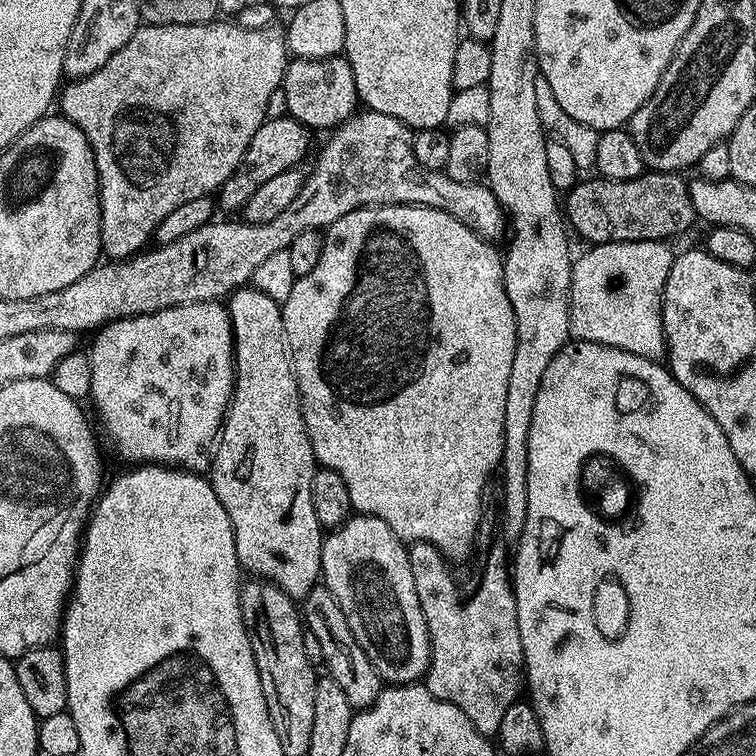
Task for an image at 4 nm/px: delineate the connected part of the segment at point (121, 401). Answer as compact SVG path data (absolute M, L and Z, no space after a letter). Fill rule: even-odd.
M203 300L193 304L176 304L172 308L163 308L157 312L147 312L141 316L125 316L123 320L114 320L95 333L96 341L92 352L87 353L90 372L90 401L96 407L100 420L104 423L104 432L112 439L116 452L132 466L163 466L168 470L183 470L188 474L204 474L211 469L214 449L218 443L221 428L228 405L232 403L232 385L234 383L234 345L232 342L232 315L223 303Z

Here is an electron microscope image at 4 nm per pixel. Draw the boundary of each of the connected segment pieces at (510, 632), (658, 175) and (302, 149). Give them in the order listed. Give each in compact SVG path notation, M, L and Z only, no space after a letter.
M413 543L408 548L408 561L426 622L428 643L432 645L426 686L434 698L458 706L483 736L495 737L506 710L518 703L520 688L522 692L526 684L509 553L507 556L500 548L489 550L484 560L480 589L469 600L460 600L460 592L448 573L445 557L431 544Z
M649 171L638 178L626 180L596 176L590 181L586 178L567 193L564 210L577 232L594 244L666 240L666 237L684 231L696 220L691 187L682 177L681 173Z
M287 114L274 116L265 119L264 124L258 126L254 138L250 138L250 146L246 150L239 168L218 190L218 204L223 211L224 208L228 212L234 211L235 208L236 211L243 209L256 187L270 182L270 178L274 178L278 174L293 171L300 166L296 164L303 162L304 155L307 154L308 147L312 144L313 133L293 116Z

